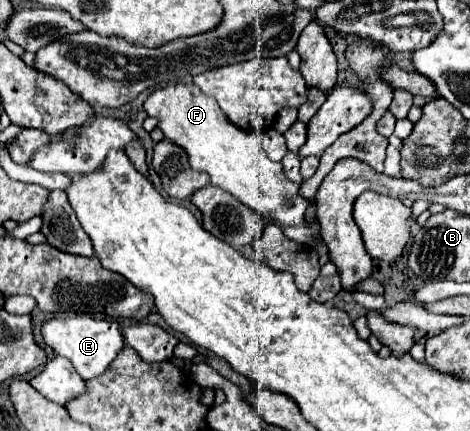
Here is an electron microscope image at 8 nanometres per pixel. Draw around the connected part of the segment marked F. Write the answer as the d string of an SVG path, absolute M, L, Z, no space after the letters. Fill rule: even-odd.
M178 83L154 91L144 109L158 119L164 137L186 149L194 171L206 171L212 185L228 191L240 203L252 207L264 221L274 221L280 227L310 225L306 213L310 201L300 195L300 185L284 175L282 163L270 161L262 147L262 131L250 133L226 119L216 99L204 95L194 83Z

